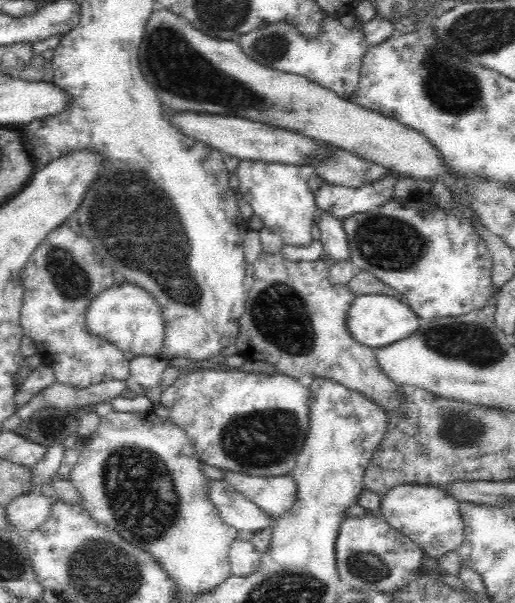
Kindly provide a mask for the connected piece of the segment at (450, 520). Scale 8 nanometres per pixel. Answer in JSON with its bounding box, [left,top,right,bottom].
[380,484,464,559]

